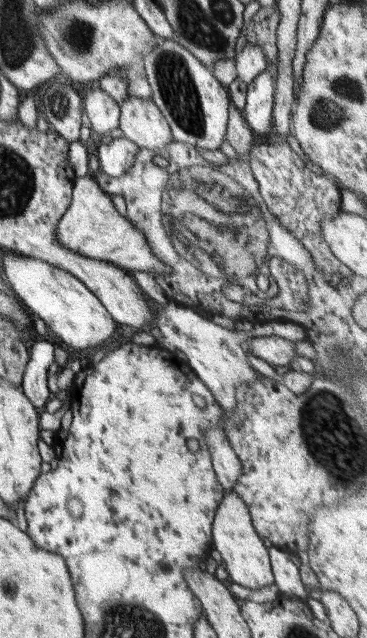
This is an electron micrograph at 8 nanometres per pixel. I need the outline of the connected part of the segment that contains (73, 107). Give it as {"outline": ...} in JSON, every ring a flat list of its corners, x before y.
{"outline":[[52,81,45,88,41,100,43,100,41,112,45,114,49,126,66,141,77,141,84,111,83,100,77,91,71,86]]}

